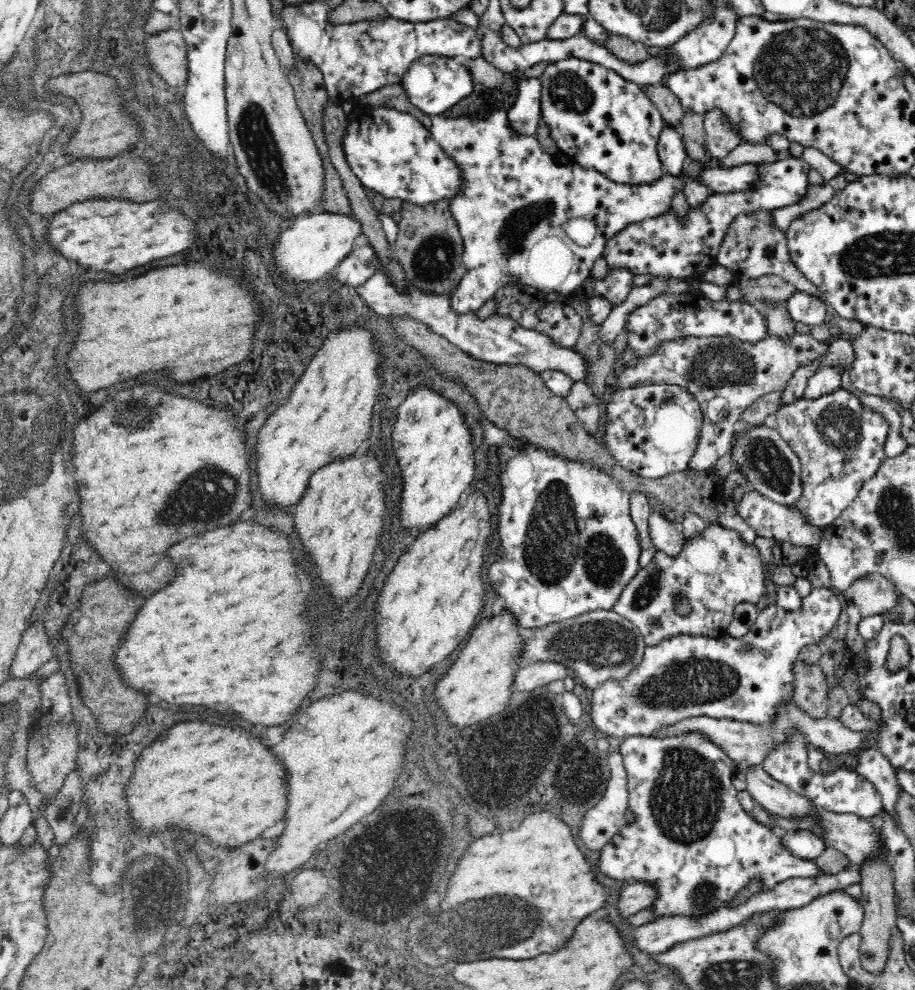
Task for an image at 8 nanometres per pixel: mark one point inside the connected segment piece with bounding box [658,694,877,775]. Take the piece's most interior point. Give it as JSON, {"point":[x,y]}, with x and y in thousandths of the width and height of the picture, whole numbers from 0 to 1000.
{"point":[819,752]}

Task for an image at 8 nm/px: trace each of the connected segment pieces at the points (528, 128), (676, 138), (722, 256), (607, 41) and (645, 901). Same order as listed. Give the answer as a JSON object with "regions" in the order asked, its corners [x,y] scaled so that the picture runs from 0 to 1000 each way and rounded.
{"regions":[[[[570,78],[567,82],[564,105],[554,114],[560,127],[570,135],[585,135],[593,121],[592,90],[591,78]]],[[[726,123],[726,129],[721,131],[719,139],[718,153],[725,170],[728,175],[740,178],[751,156],[744,133],[732,123]]],[[[822,210],[811,212],[800,220],[793,230],[791,241],[787,244],[783,260],[783,268],[793,271],[800,279],[825,282],[833,278],[848,278],[857,283],[864,284],[873,295],[894,301],[903,312],[907,312],[907,306],[903,297],[877,278],[863,264],[858,234],[848,227],[844,210]]],[[[661,32],[655,42],[669,57],[686,66],[699,65],[710,57],[704,43],[691,40],[687,36]]],[[[692,889],[679,897],[677,919],[684,925],[695,923],[704,917],[716,915],[721,907],[721,898],[716,891],[707,889]]]]}

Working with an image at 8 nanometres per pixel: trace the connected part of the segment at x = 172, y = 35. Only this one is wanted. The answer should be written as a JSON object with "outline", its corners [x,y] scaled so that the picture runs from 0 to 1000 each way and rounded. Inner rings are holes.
{"outline":[[[196,30],[176,31],[158,41],[163,63],[186,86],[198,92],[207,76],[204,42]]]}

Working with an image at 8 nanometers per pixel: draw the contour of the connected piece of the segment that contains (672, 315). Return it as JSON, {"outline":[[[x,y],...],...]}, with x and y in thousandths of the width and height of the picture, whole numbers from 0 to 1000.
{"outline":[[[750,296],[742,299],[743,309],[711,309],[705,308],[693,312],[685,321],[687,339],[686,351],[693,357],[704,358],[715,352],[721,343],[739,341],[745,337],[756,339],[800,339],[817,346],[831,345],[840,337],[838,319],[831,307],[813,305],[777,305],[765,297]]]}

